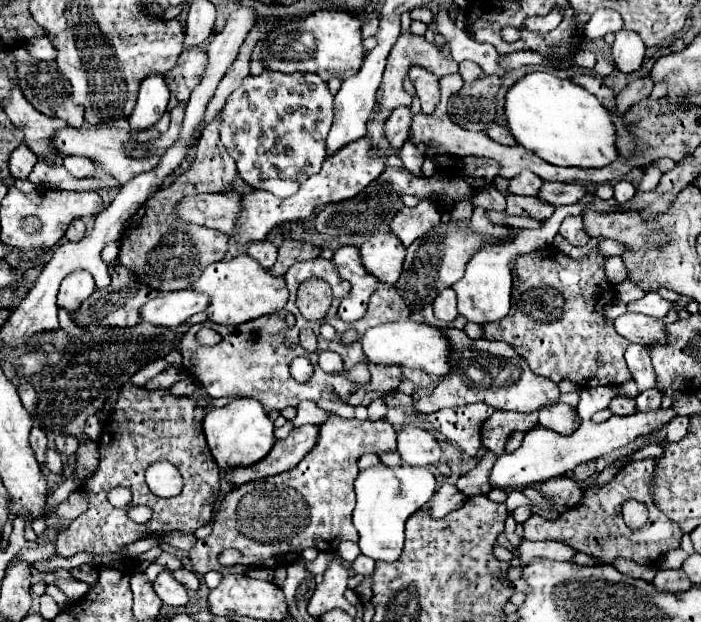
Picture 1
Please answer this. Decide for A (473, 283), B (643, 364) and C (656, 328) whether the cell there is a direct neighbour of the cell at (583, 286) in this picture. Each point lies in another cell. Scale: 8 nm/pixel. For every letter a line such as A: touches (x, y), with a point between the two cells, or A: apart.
A: touches (513, 282)
B: touches (626, 363)
C: touches (619, 334)

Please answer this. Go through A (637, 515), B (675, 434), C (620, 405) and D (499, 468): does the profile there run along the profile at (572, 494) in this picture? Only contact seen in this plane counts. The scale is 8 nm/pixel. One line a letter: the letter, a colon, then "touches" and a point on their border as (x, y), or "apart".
A: apart
B: apart
C: apart
D: touches (556, 476)

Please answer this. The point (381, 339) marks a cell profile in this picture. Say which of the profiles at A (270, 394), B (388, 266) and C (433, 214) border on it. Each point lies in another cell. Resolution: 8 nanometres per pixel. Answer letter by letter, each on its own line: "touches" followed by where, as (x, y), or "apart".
A: touches (376, 363)
B: apart
C: apart

